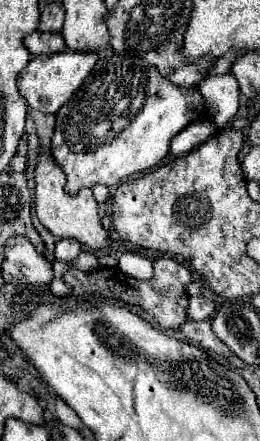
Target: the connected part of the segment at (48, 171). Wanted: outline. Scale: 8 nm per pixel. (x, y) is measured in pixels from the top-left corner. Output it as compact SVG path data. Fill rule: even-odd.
M40 146L38 162L34 168L34 182L36 182L36 216L38 220L56 236L56 238L76 238L78 242L86 244L88 250L100 250L108 242L108 232L100 224L98 204L92 196L90 188L82 188L76 196L68 196L64 192L64 170L52 160L50 150Z

